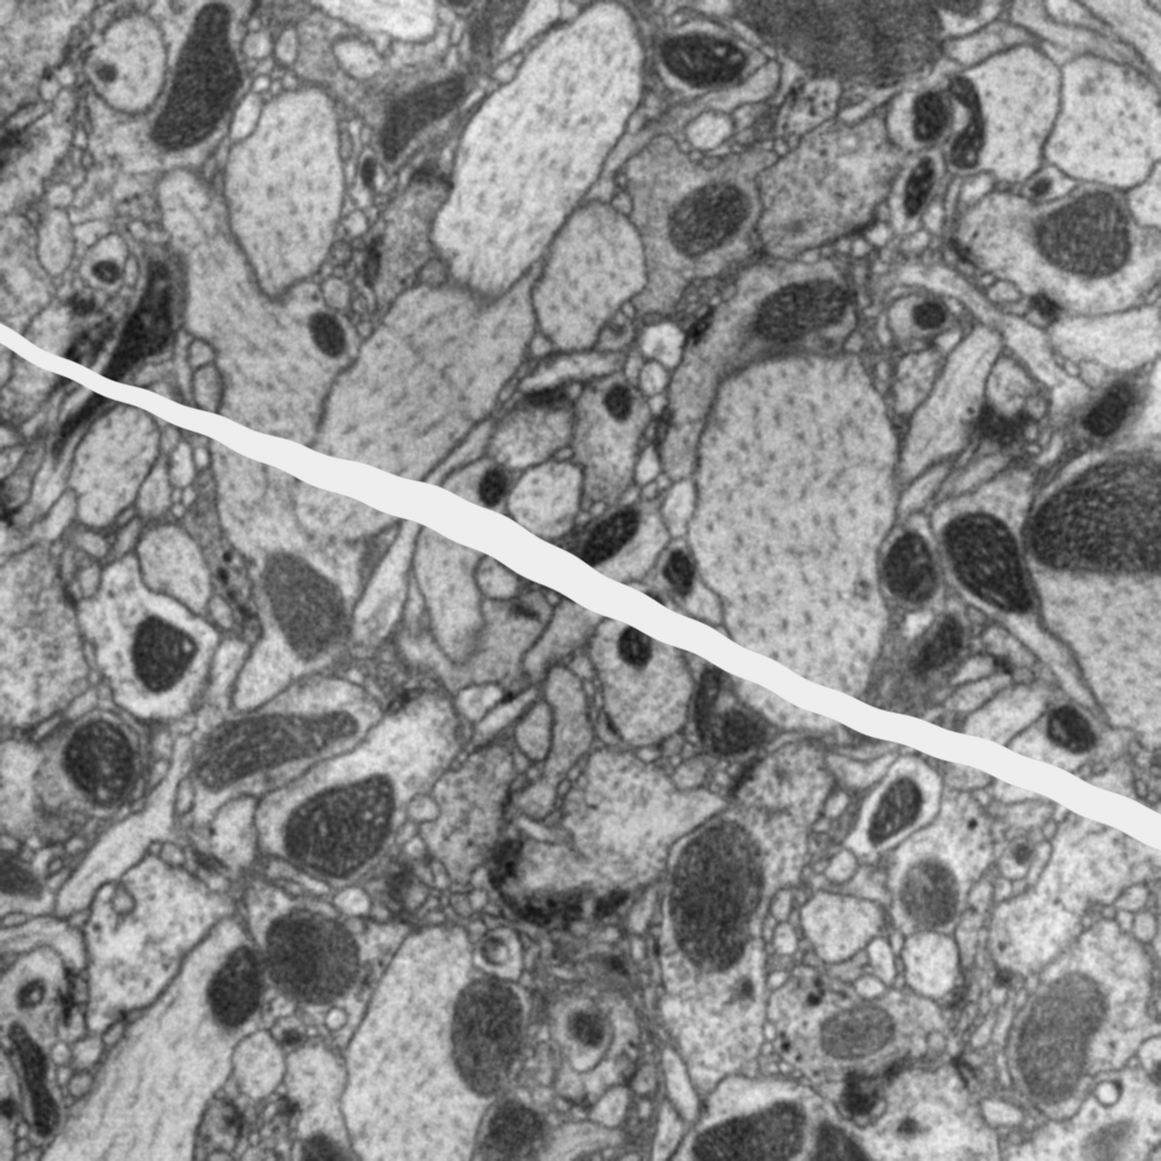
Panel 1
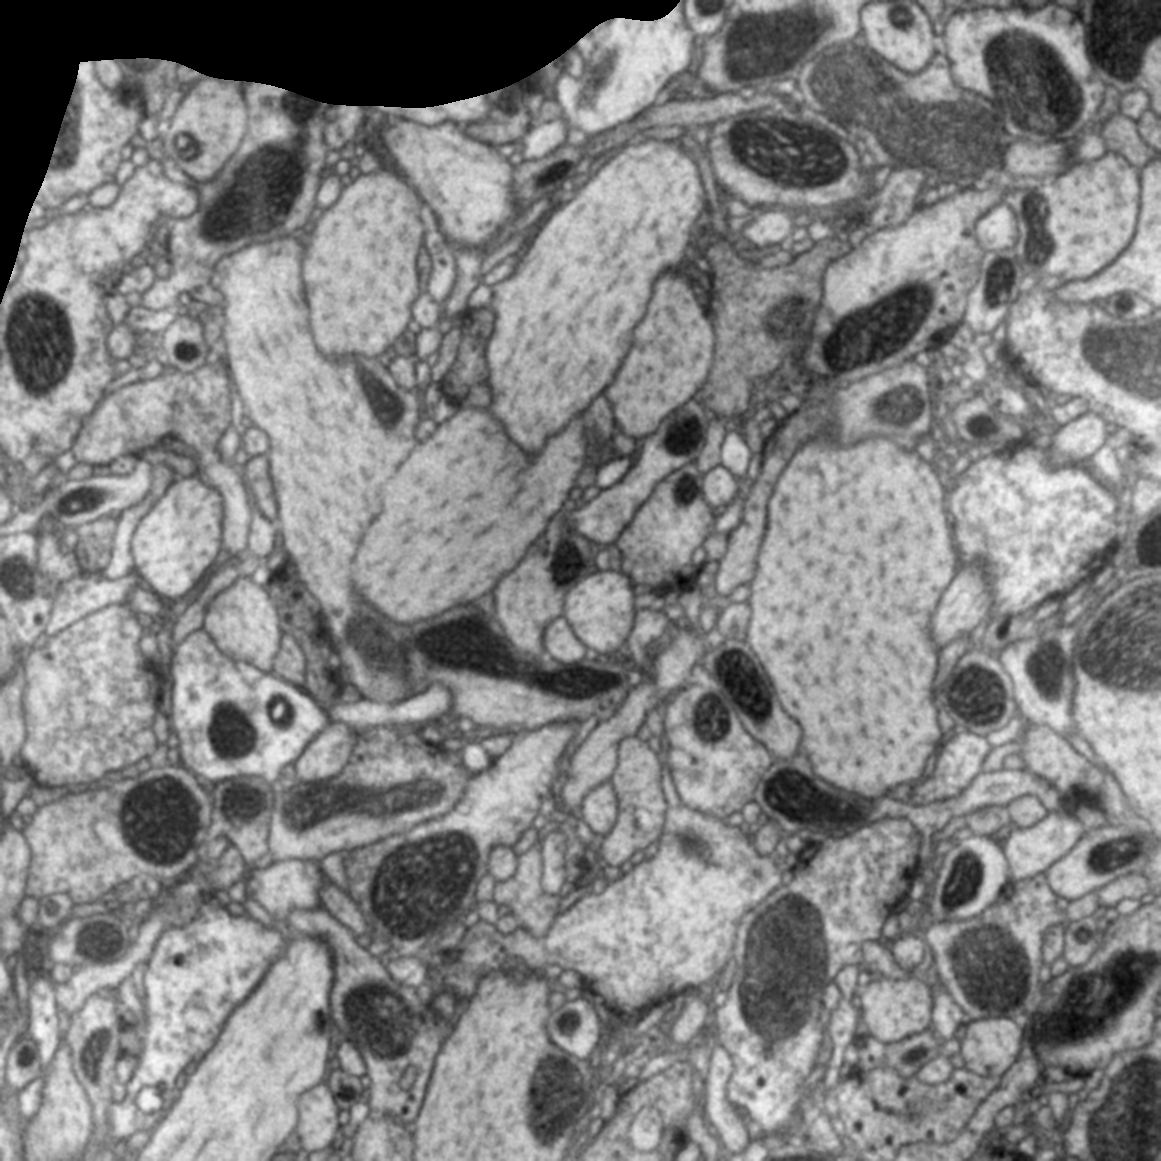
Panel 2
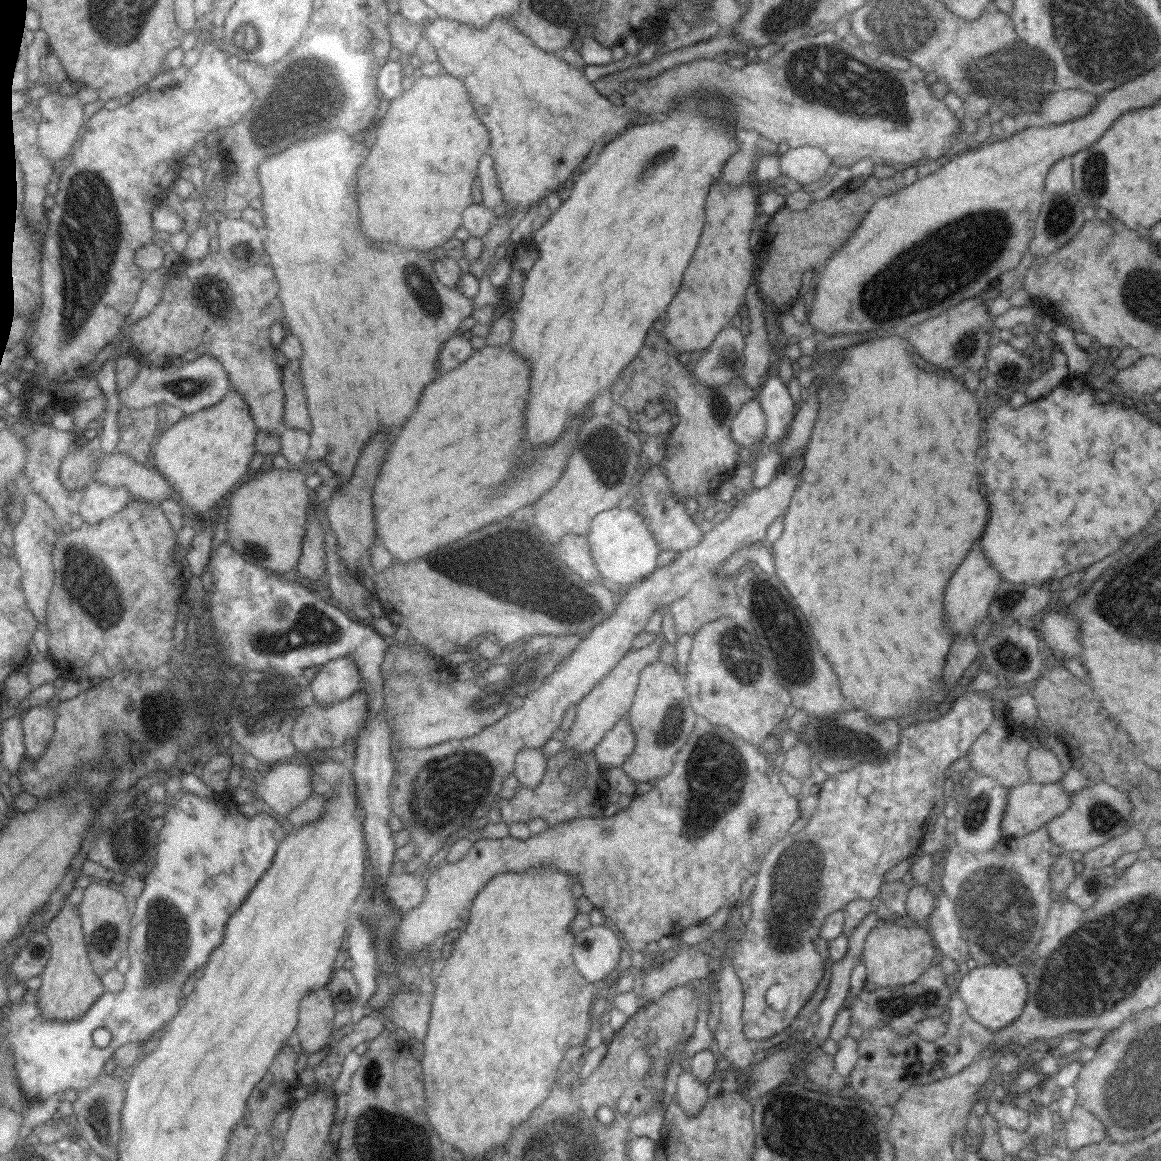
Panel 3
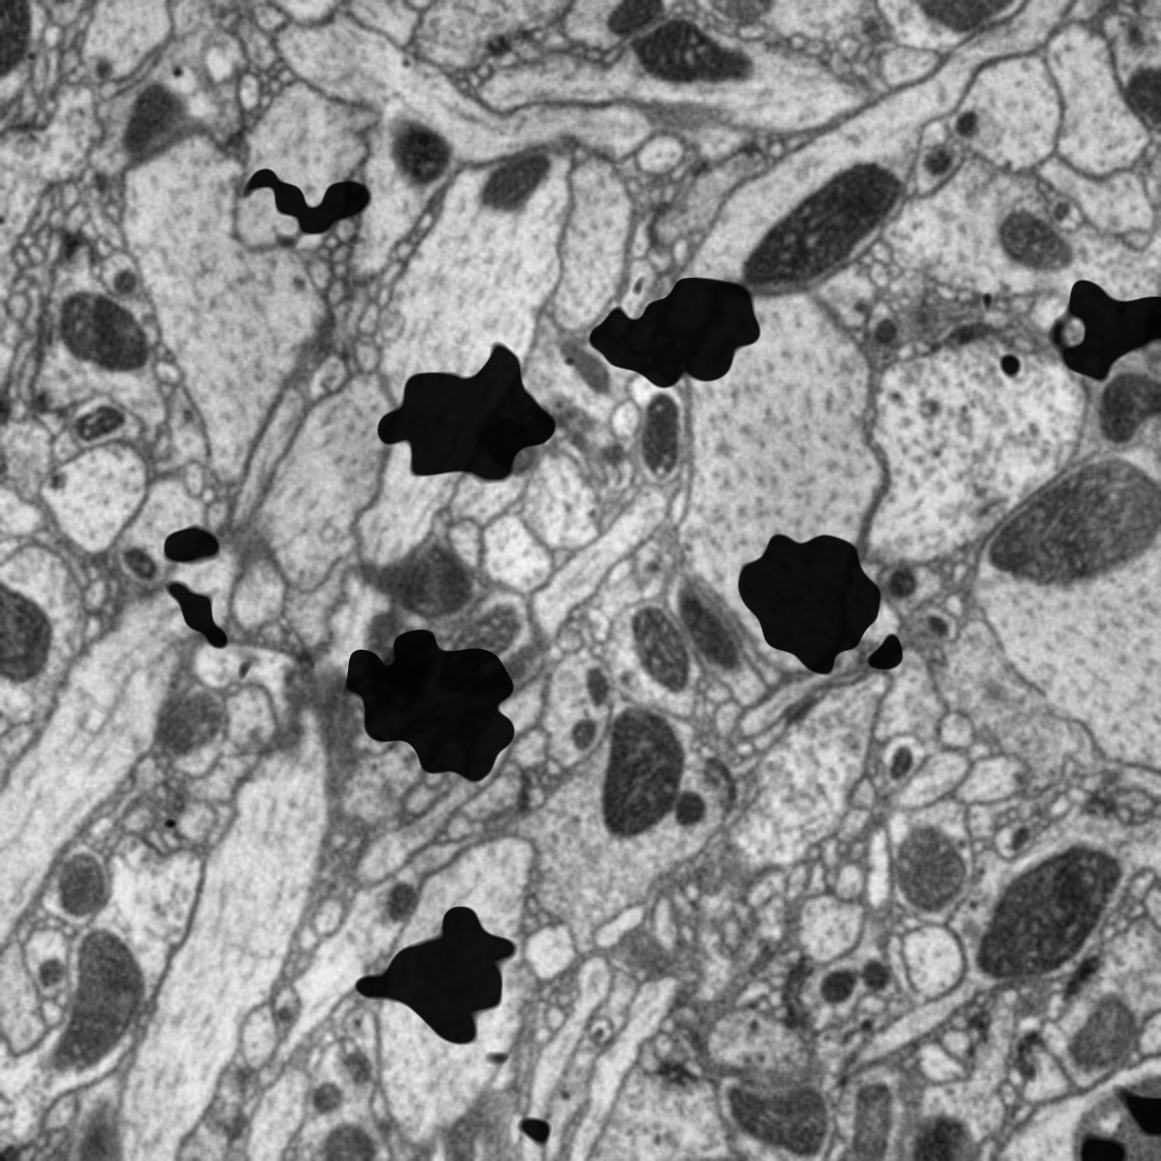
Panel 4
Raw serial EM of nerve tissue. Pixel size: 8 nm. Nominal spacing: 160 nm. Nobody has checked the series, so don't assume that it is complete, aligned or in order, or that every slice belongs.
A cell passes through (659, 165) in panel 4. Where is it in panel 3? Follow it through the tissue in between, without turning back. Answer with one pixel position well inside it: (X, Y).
(806, 166)

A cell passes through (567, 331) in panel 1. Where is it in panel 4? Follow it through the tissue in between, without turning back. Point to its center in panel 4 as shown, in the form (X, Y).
(601, 225)

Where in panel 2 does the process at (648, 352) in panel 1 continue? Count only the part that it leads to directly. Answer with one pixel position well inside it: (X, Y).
(735, 454)

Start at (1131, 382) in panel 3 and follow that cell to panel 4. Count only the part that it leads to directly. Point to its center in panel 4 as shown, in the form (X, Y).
(1049, 313)

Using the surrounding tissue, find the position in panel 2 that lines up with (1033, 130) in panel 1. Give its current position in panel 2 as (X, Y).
(1104, 249)

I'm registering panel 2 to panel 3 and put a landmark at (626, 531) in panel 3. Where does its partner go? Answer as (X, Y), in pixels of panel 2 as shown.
(595, 608)

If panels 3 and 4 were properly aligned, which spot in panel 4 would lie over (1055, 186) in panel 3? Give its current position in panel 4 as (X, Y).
(922, 143)

